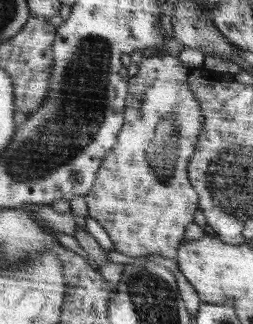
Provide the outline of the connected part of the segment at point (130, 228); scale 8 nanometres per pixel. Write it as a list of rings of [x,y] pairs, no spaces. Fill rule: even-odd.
[[[164,49],[147,52],[129,82],[124,126],[118,133],[116,144],[102,159],[97,179],[84,195],[89,215],[109,234],[115,250],[126,256],[156,254],[163,261],[177,262],[177,251],[184,242],[185,230],[192,224],[198,210],[199,198],[187,177],[187,164],[194,154],[205,116],[192,88],[186,84],[186,78],[189,78],[188,70],[182,64],[178,66],[178,58],[164,53]],[[140,162],[146,162],[146,166],[150,164],[150,170],[154,172],[140,172]]]

